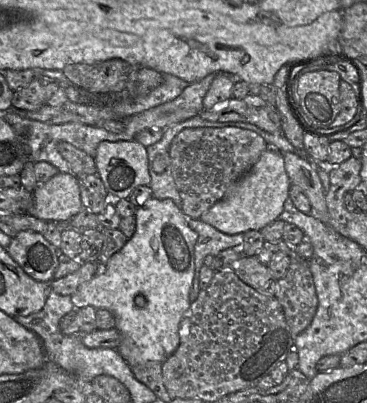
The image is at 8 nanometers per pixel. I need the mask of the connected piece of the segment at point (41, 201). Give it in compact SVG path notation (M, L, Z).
M59 172L35 189L30 214L47 222L69 222L82 207L78 178Z

